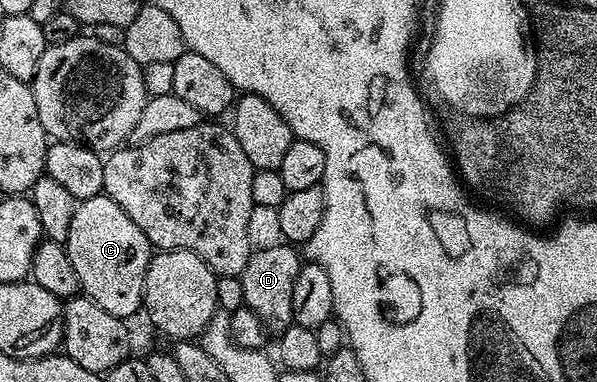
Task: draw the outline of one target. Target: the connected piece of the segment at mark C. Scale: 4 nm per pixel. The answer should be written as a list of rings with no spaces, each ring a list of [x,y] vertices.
[[[105,194],[82,201],[73,214],[65,245],[69,262],[77,270],[82,295],[109,314],[130,318],[143,308],[145,274],[153,255],[151,244],[141,234],[137,222]]]

